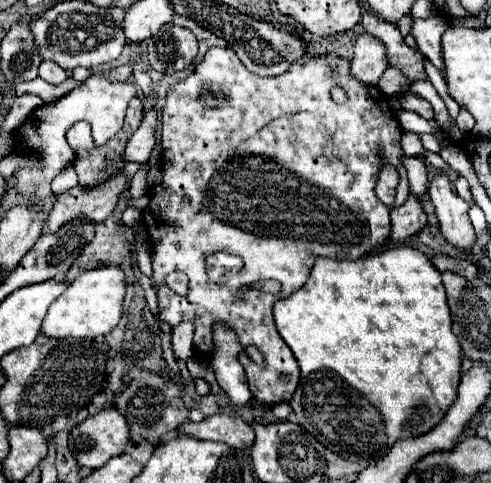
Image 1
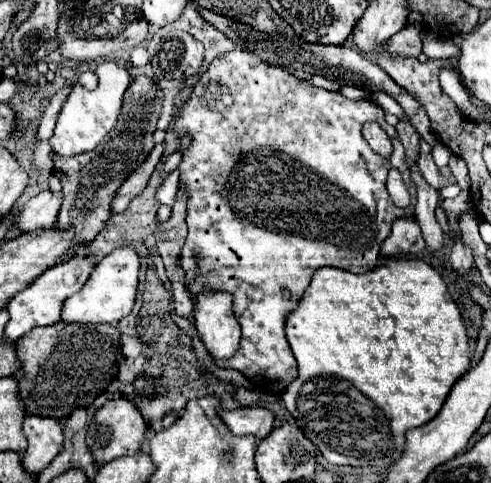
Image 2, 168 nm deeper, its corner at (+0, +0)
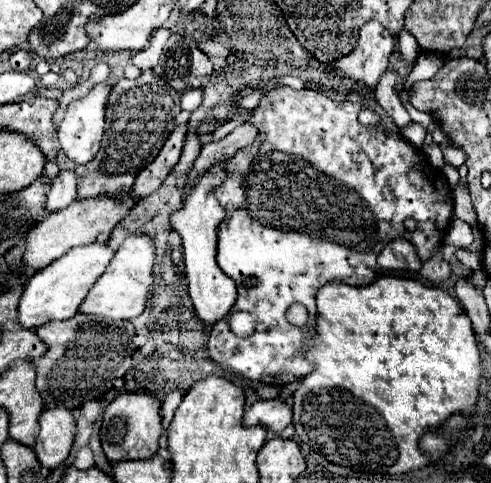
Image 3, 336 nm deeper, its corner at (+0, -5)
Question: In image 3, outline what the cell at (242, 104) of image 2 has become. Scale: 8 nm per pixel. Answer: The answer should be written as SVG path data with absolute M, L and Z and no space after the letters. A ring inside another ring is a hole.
M288 86L264 90L260 104L254 110L236 108L242 98L244 92L240 90L230 100L218 104L204 124L222 126L230 120L234 110L234 114L248 114L246 122L258 130L252 146L242 148L234 154L234 158L222 164L224 182L214 190L216 200L226 208L226 218L218 226L216 260L222 272L228 274L238 286L234 312L254 314L256 330L248 338L238 338L230 332L227 318L224 318L210 332L208 354L218 366L228 368L242 378L286 386L312 372L312 364L300 356L300 346L308 338L310 328L314 328L316 290L330 280L340 280L352 286L374 282L378 270L376 256L390 240L398 236L408 238L418 248L422 262L428 260L428 256L432 256L432 252L444 242L452 216L452 190L442 172L428 162L426 154L414 150L398 136L398 128L372 98L362 104L336 104L316 90L294 90ZM364 108L370 108L380 116L378 126L362 126L358 122L358 112ZM384 130L392 130L394 136L386 136ZM406 218L416 220L416 230L410 232L404 228ZM294 302L306 306L310 316L308 324L302 328L292 326L286 320L286 310ZM230 344L234 344L234 354L230 354Z

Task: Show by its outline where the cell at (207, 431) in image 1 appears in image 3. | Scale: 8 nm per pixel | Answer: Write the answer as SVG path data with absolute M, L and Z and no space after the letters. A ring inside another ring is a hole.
M258 400L254 406L246 408L242 416L242 424L250 426L264 426L268 432L280 434L292 422L292 410L286 402L280 400Z

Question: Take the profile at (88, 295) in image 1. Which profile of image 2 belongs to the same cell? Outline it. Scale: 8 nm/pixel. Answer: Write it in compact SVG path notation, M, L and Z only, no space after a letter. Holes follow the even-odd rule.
M120 247L106 255L96 269L92 271L86 285L72 295L62 309L62 321L66 323L110 323L118 325L122 317L126 317L134 303L136 303L136 289L138 289L138 271L140 271L140 257L130 247Z

